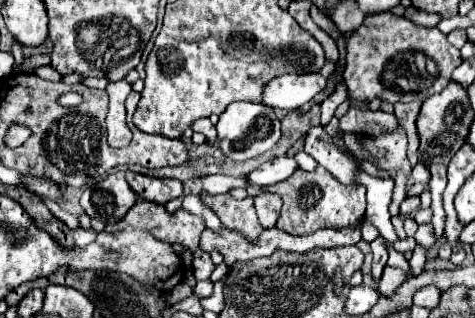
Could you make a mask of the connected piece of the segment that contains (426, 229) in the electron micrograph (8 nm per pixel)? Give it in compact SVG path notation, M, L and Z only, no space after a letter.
M421 224L419 230L417 230L417 234L415 234L415 240L417 240L417 244L431 248L431 246L437 242L433 226L431 226L431 224Z

